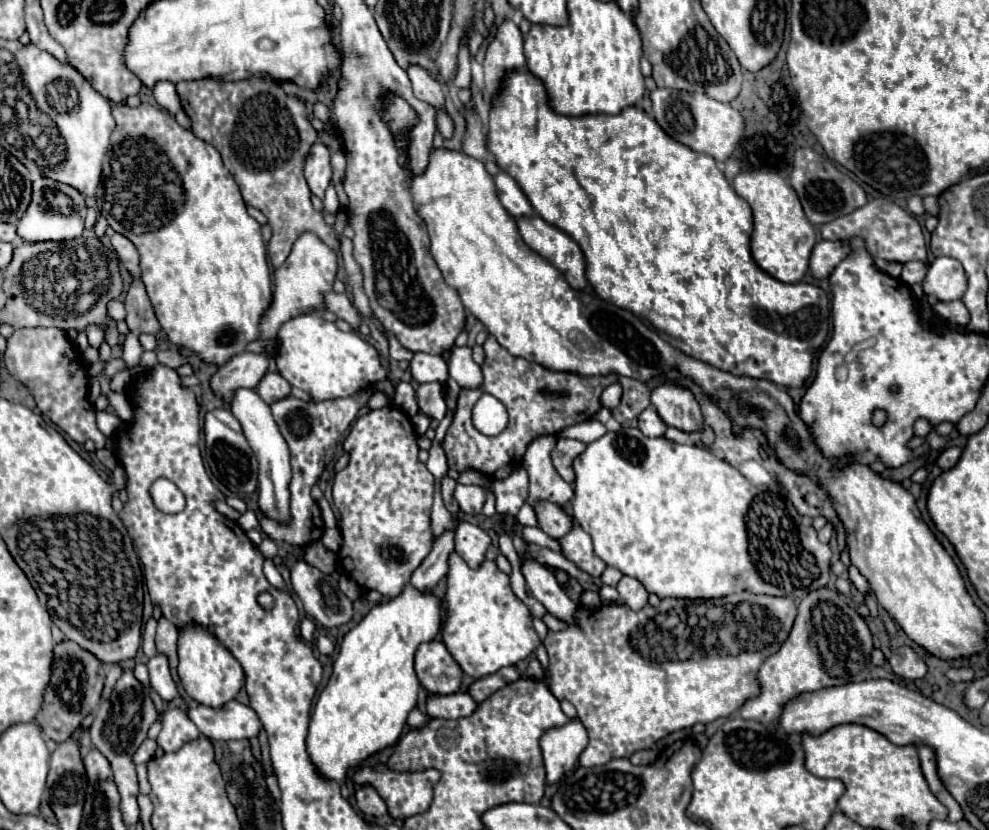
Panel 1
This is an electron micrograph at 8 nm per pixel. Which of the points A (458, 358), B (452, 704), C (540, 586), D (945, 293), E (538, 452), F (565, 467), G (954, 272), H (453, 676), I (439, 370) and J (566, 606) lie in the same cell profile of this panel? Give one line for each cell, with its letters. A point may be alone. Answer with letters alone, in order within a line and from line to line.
A
B
C J
D G
E
F
H
I

